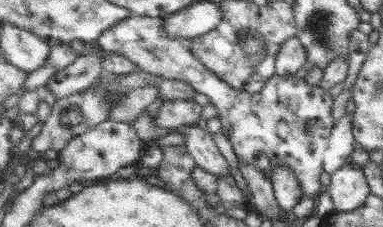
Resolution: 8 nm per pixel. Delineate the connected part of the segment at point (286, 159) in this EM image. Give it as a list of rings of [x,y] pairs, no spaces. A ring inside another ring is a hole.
[[[143,16],[124,18],[122,21],[117,22],[117,24],[114,24],[110,29],[107,29],[102,34],[102,36],[98,38],[98,45],[101,49],[105,50],[105,52],[119,53],[123,56],[126,56],[129,58],[129,60],[132,60],[135,64],[137,64],[139,69],[146,70],[151,74],[156,74],[159,78],[159,81],[165,79],[181,79],[190,82],[191,86],[196,88],[197,92],[206,95],[209,98],[210,104],[212,104],[214,107],[217,107],[219,110],[218,116],[222,124],[221,132],[225,134],[227,138],[229,138],[238,160],[245,161],[246,163],[256,166],[269,178],[276,168],[289,167],[290,169],[293,169],[295,171],[296,177],[300,180],[299,184],[301,184],[304,194],[310,196],[312,199],[315,199],[317,196],[327,190],[327,188],[323,186],[323,182],[321,182],[321,176],[323,176],[323,172],[326,172],[324,167],[324,154],[328,149],[330,136],[332,135],[336,121],[335,116],[332,113],[332,110],[334,109],[333,96],[331,96],[329,91],[325,90],[319,84],[309,84],[304,78],[296,78],[295,75],[279,76],[276,74],[273,78],[270,78],[270,80],[266,82],[266,85],[262,88],[261,92],[249,93],[243,90],[235,90],[235,88],[229,86],[222,78],[219,78],[219,75],[215,74],[214,71],[210,69],[210,67],[205,66],[205,64],[203,64],[203,62],[201,62],[193,54],[193,51],[189,48],[189,46],[187,46],[186,43],[181,42],[179,39],[170,39],[170,36],[164,27],[164,20],[162,18],[151,18]]]

